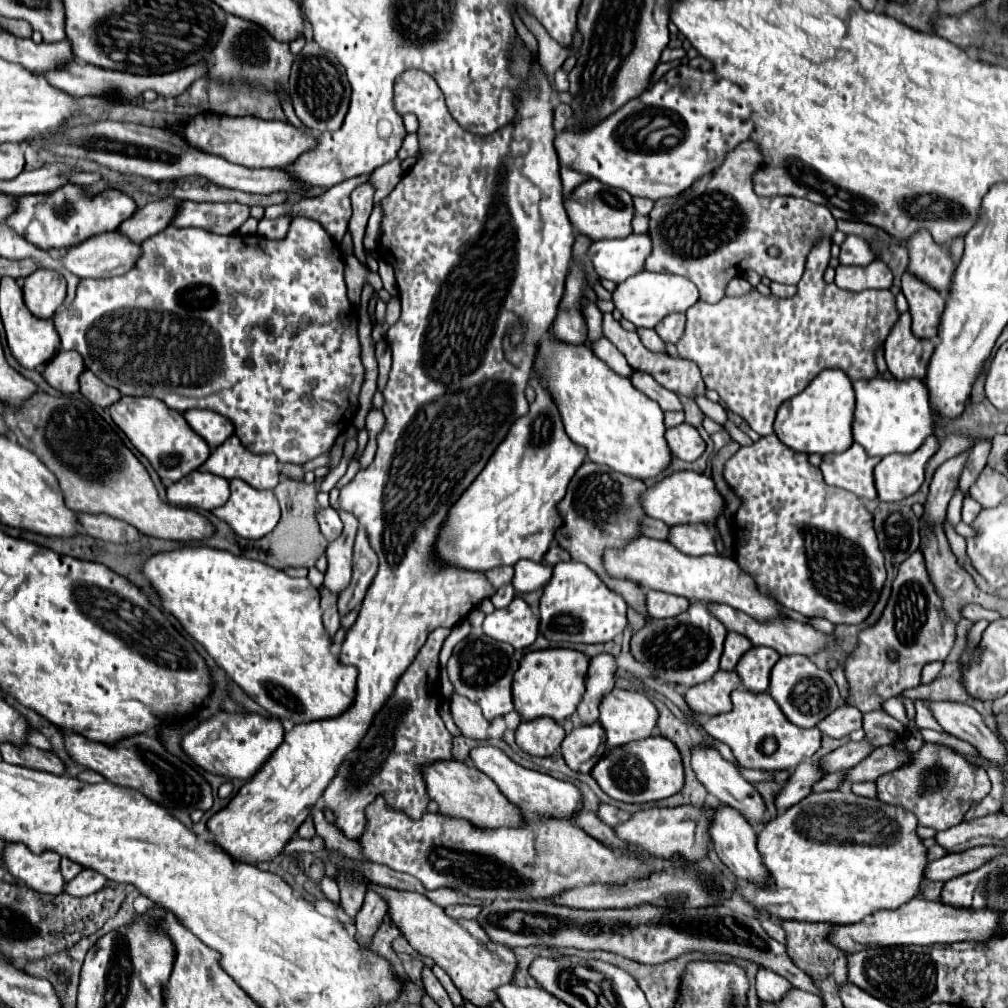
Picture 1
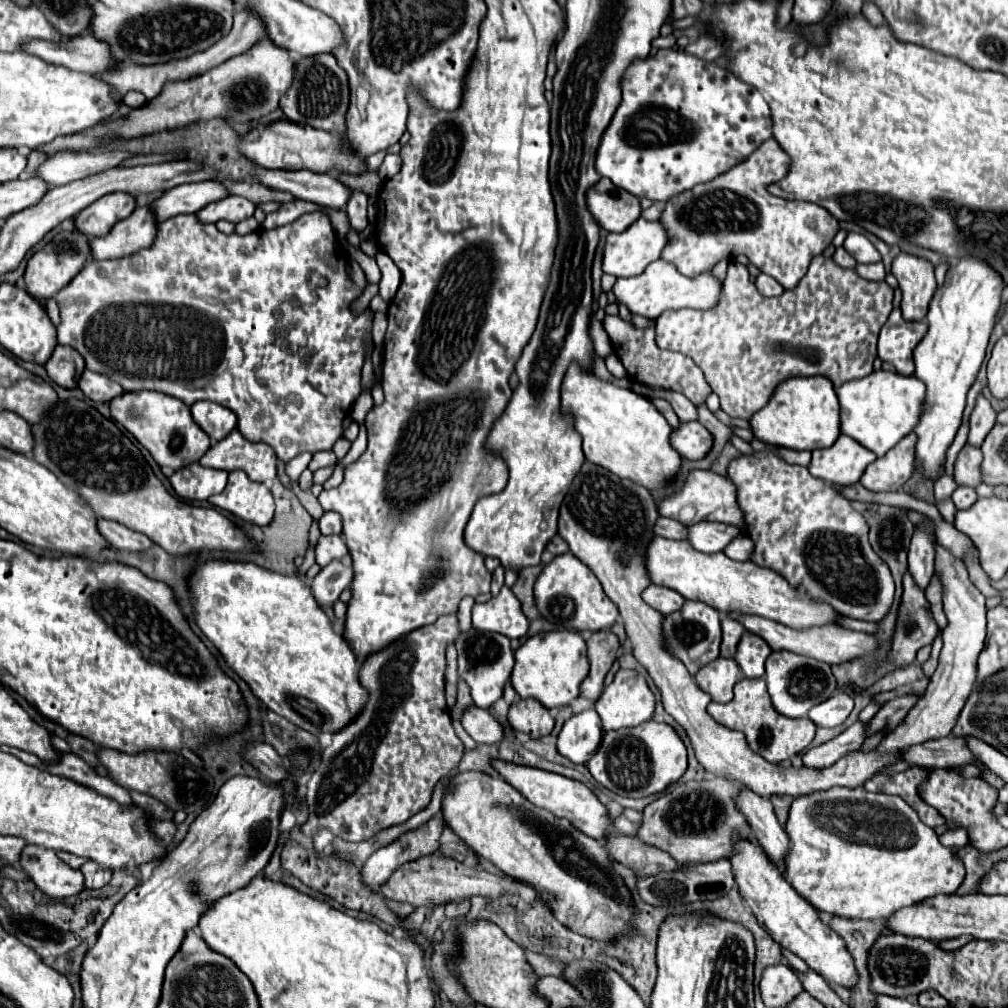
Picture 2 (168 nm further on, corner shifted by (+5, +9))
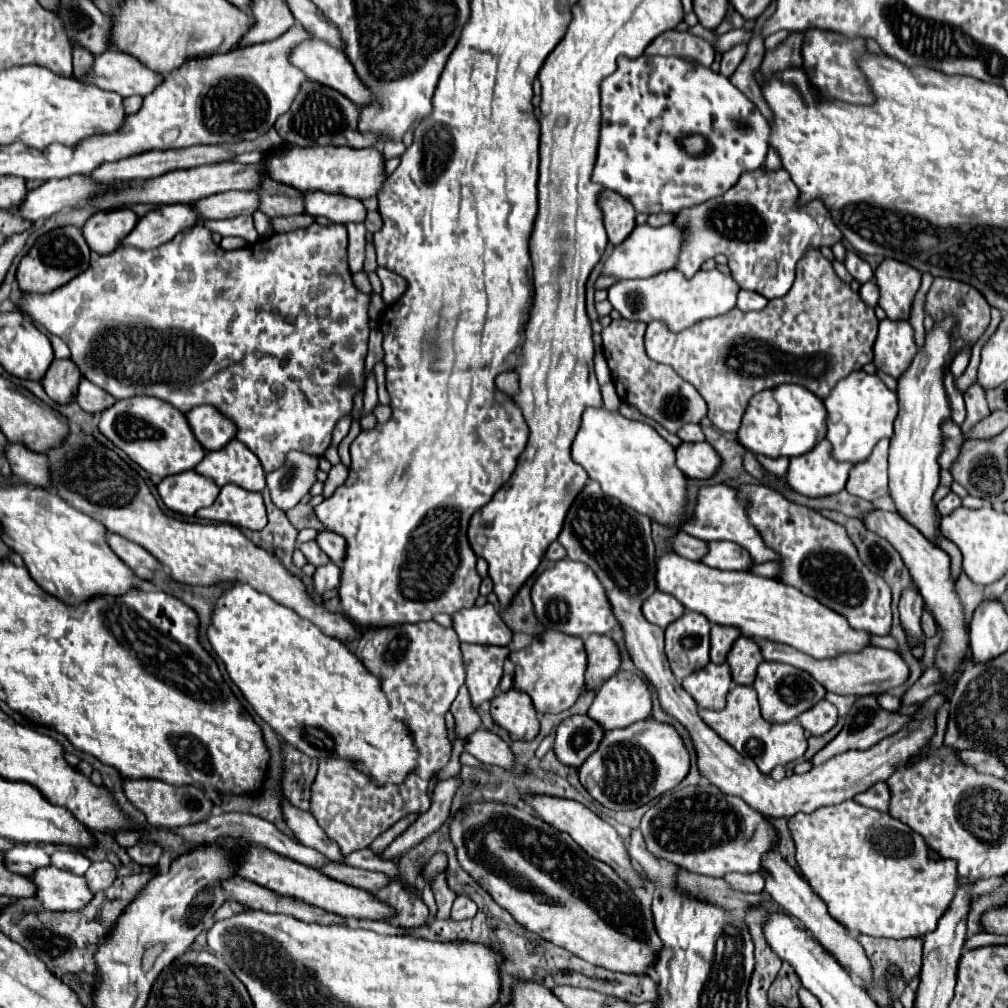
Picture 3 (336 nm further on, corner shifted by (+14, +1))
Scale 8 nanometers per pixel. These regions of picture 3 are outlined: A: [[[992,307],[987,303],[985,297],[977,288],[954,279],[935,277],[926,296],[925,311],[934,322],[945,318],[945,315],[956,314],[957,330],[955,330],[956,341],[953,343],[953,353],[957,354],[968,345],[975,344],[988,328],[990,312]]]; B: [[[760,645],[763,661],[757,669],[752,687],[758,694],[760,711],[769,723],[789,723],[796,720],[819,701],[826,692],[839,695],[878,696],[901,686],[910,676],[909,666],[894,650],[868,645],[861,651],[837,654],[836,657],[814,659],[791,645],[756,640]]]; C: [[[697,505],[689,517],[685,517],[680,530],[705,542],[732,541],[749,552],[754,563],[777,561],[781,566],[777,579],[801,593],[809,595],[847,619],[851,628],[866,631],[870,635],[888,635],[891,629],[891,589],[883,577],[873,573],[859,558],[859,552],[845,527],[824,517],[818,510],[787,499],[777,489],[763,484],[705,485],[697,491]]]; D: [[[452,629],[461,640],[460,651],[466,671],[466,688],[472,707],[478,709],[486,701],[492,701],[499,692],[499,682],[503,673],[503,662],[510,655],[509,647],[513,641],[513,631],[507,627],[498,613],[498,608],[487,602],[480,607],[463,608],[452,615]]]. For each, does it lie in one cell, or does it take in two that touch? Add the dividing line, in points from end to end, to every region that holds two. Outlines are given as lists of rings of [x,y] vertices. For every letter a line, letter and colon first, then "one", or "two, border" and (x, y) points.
A: one
B: two, border (764, 660), (785, 662), (801, 668), (808, 672), (826, 691)
C: two, border (736, 487), (736, 496), (744, 507), (748, 521), (763, 543), (776, 554), (778, 561)
D: two, border (462, 643), (471, 642), (506, 646)

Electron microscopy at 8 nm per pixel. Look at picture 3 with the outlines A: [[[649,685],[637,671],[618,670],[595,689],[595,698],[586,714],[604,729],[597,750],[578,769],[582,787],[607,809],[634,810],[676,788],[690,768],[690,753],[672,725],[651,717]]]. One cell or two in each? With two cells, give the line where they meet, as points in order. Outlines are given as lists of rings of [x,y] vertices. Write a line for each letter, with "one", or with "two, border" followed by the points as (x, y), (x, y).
A: two, border (651, 718), (637, 720), (623, 728), (612, 728), (604, 731)

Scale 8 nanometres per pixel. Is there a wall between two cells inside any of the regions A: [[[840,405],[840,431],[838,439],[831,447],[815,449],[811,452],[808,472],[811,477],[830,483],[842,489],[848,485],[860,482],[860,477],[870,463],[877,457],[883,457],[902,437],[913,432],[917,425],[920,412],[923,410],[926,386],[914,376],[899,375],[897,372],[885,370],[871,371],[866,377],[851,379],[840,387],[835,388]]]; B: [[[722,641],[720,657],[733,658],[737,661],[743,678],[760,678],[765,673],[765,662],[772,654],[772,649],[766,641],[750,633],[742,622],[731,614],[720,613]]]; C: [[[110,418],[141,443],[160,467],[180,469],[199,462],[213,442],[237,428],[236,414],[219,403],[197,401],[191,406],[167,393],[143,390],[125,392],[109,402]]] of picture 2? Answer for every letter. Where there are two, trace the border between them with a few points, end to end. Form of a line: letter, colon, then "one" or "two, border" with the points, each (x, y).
A: two, border (841, 434), (848, 434), (877, 456)
B: two, border (747, 630), (741, 635), (733, 658)
C: two, border (190, 406), (189, 409), (193, 420), (212, 442)

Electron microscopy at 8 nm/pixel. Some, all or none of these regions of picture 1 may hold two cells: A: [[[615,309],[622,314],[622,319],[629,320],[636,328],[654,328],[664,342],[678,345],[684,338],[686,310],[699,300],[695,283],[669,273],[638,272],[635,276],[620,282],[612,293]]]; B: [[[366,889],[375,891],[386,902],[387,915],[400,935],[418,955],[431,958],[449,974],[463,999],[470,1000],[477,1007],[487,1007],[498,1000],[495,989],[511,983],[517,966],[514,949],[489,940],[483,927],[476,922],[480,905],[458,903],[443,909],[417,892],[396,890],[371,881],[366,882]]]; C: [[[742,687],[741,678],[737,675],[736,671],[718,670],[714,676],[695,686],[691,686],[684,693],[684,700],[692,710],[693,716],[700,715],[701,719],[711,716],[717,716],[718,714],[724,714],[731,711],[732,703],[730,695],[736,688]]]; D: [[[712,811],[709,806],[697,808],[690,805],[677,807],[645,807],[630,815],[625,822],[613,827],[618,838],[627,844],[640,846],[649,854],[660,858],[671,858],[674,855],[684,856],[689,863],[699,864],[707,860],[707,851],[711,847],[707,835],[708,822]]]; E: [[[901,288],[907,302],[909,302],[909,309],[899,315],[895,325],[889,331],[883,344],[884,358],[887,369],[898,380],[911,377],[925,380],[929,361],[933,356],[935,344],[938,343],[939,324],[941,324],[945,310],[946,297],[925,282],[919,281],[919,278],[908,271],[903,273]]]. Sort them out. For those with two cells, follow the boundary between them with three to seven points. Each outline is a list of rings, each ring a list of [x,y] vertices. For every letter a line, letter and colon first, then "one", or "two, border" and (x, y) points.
A: two, border (685, 313), (667, 313), (654, 328)
B: two, border (444, 909), (450, 917), (475, 919)
C: one
D: one
E: two, border (908, 310), (912, 333), (917, 337), (929, 339), (934, 344)

